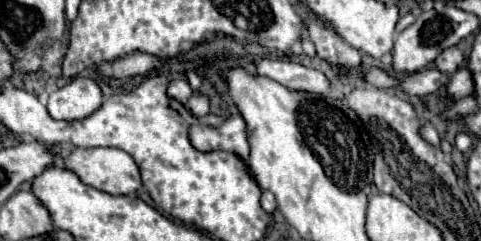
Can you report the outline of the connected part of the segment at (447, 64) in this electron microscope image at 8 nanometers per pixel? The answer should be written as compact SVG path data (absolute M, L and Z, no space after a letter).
M454 46L454 48L446 48L446 50L434 60L434 66L436 66L436 70L440 70L440 72L452 76L452 74L460 68L462 60L464 60L462 52Z

